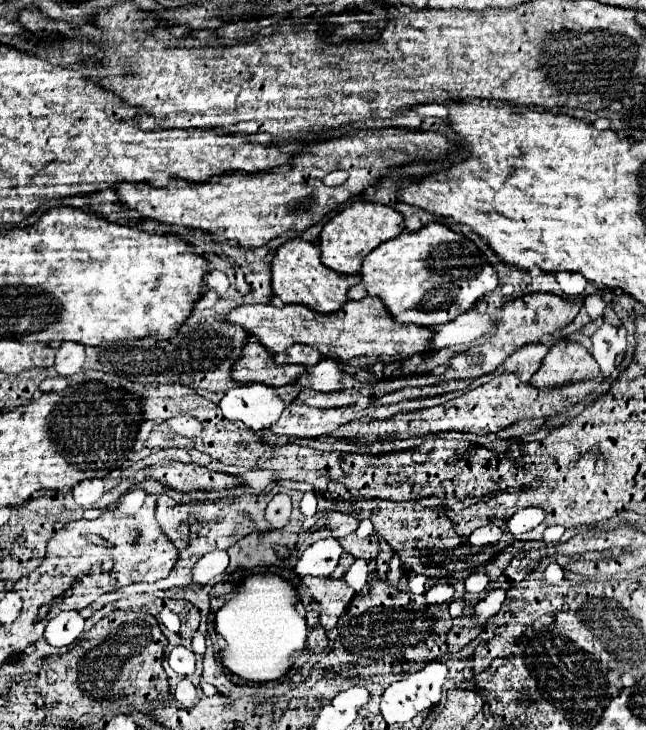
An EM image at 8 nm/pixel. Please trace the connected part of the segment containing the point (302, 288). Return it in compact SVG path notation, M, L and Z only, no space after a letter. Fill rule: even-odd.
M303 239L283 243L271 261L271 287L283 303L303 303L317 313L333 313L347 301L347 289L359 283L359 275L343 275L325 267L319 259L319 247Z

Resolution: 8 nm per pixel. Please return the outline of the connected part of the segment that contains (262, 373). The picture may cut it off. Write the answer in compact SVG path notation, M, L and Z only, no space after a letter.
M257 341L243 345L239 359L231 367L231 377L237 383L263 383L271 387L283 387L293 383L307 369L303 365L277 365L273 355Z

